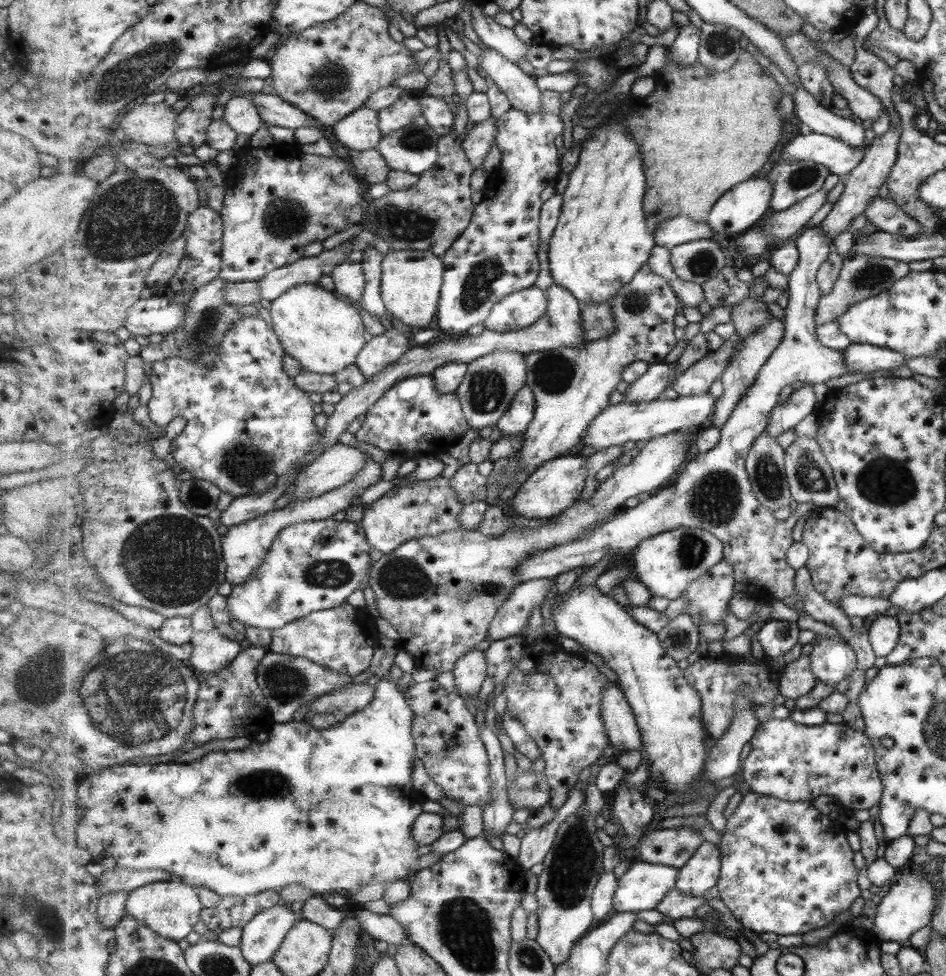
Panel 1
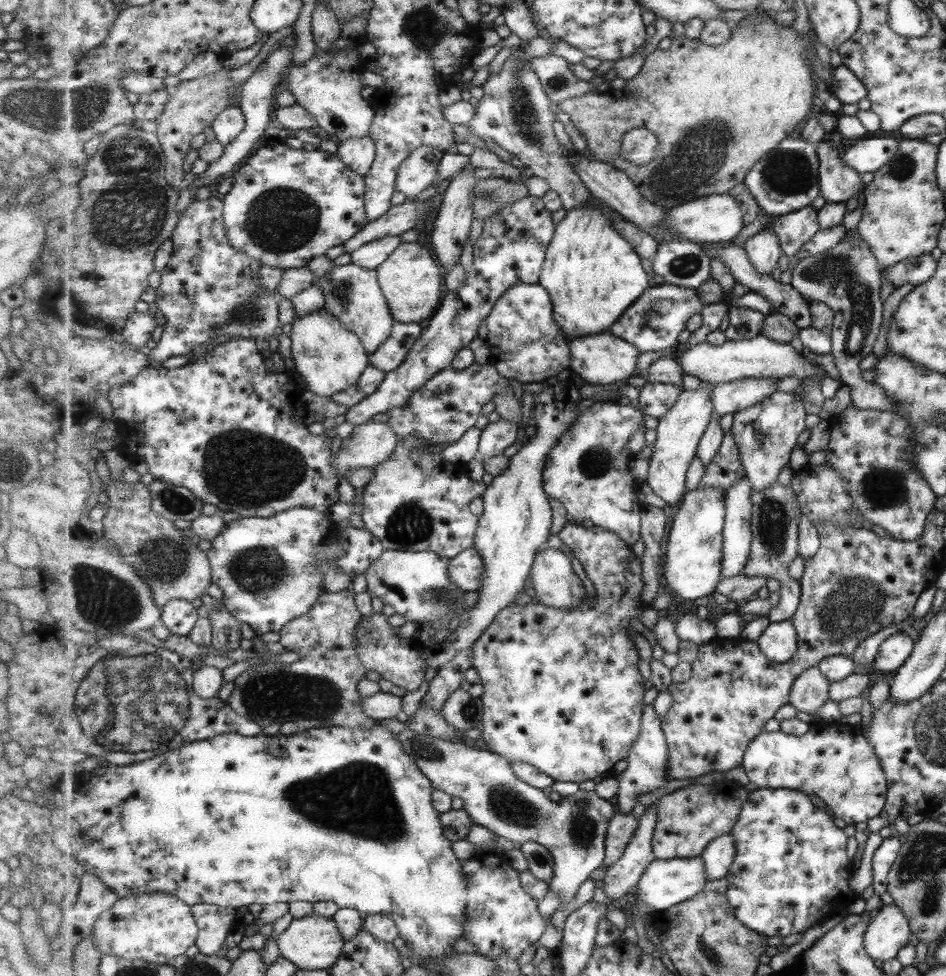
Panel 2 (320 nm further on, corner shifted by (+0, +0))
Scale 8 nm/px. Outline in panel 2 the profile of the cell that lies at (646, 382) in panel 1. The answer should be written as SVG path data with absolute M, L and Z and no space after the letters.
M763 334L749 340L728 340L721 346L711 346L704 341L693 347L684 347L681 353L680 365L685 375L697 376L702 381L713 384L760 376L778 378L778 380L795 376L802 382L807 377L814 377L822 371L819 364L815 365L806 360L793 346L775 342Z

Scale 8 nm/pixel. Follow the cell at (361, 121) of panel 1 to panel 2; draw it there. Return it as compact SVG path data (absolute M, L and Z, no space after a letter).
M370 136L340 141L337 154L353 173L366 178L376 160L376 144Z

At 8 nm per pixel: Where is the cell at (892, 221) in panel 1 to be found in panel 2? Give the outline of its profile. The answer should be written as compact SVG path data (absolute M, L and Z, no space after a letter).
M824 139L818 146L819 179L822 196L827 203L847 202L856 196L859 200L865 193L865 184L855 168L845 160L844 148Z

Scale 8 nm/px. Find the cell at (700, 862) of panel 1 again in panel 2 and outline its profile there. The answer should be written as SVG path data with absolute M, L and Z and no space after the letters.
M731 833L714 838L702 854L710 880L726 878L737 856L738 846Z

